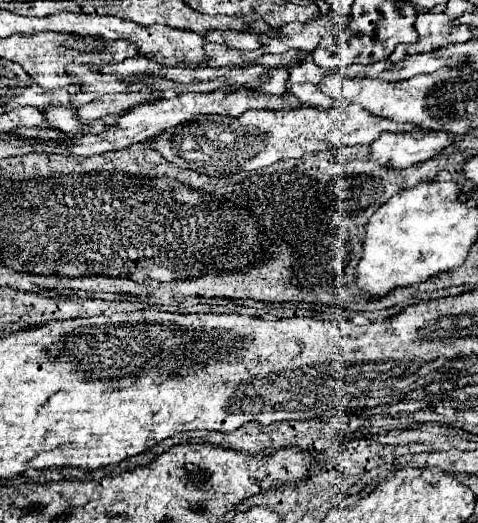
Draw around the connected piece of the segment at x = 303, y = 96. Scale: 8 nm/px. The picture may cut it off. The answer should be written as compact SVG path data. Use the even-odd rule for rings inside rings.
M304 83L304 85L292 85L290 87L290 93L296 95L304 105L310 105L310 107L322 107L322 109L328 109L334 105L334 99L324 95L316 85L312 83Z

